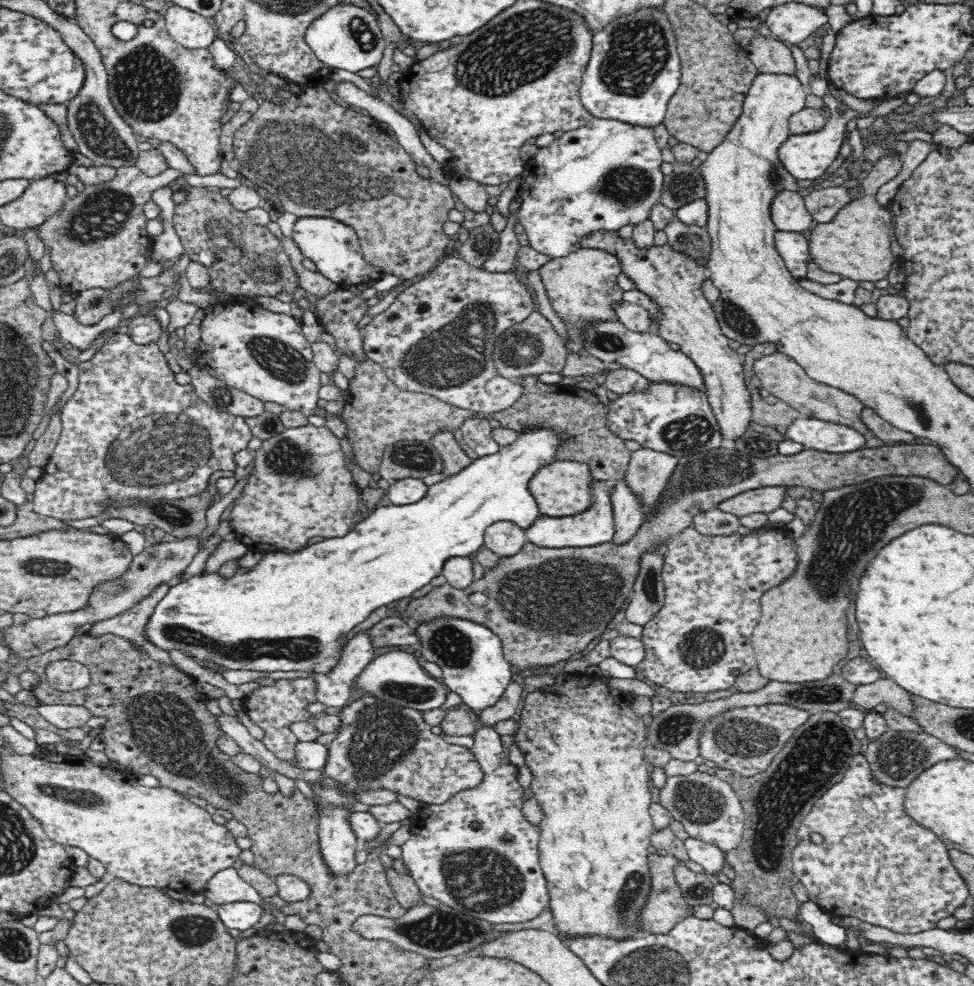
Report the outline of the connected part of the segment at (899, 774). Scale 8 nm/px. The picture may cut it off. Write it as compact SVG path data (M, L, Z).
M886 731L878 740L865 742L864 757L870 763L873 776L888 786L906 788L924 770L941 761L958 759L958 750L928 733Z

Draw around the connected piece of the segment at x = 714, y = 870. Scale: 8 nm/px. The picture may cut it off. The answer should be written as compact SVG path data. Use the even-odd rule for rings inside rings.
M692 837L686 838L683 843L685 844L689 859L703 866L706 876L714 879L717 874L722 873L721 870L727 864L727 860L725 852L721 848Z

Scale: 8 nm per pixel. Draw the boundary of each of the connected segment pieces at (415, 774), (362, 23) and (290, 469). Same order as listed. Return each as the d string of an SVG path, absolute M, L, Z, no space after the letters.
M363 693L357 700L340 708L336 716L341 720L342 725L336 731L336 738L327 746L326 765L320 768L322 777L332 779L332 786L327 786L323 782L308 782L312 800L319 815L317 829L319 847L324 860L334 874L348 874L357 865L354 854L356 854L358 838L350 825L352 810L347 807L359 802L357 796L361 792L386 789L396 794L409 796L421 803L441 805L460 791L480 786L485 777L478 759L471 750L464 746L448 744L442 737L432 734L432 727L424 721L422 711L400 707L392 702L376 698L372 693Z
M348 3L334 4L322 16L312 21L305 32L305 41L318 59L331 69L342 68L355 73L379 64L387 44L374 13Z
M310 423L306 426L298 426L298 428L287 428L280 434L276 434L269 439L264 439L259 449L254 451L254 461L251 465L254 475L248 480L248 484L243 489L243 493L235 500L234 508L229 516L229 524L232 526L236 533L236 538L242 541L249 550L261 553L272 553L284 550L297 550L306 546L306 542L310 538L338 538L343 537L347 532L350 532L354 527L354 514L358 512L358 504L360 504L361 489L355 485L352 480L350 470L346 468L346 457L340 449L340 439L324 424L322 426L314 426Z

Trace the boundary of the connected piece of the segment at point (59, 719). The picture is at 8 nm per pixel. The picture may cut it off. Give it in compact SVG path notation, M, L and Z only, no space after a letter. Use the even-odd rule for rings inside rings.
M46 704L39 705L35 710L56 730L82 727L91 718L91 713L84 706Z

